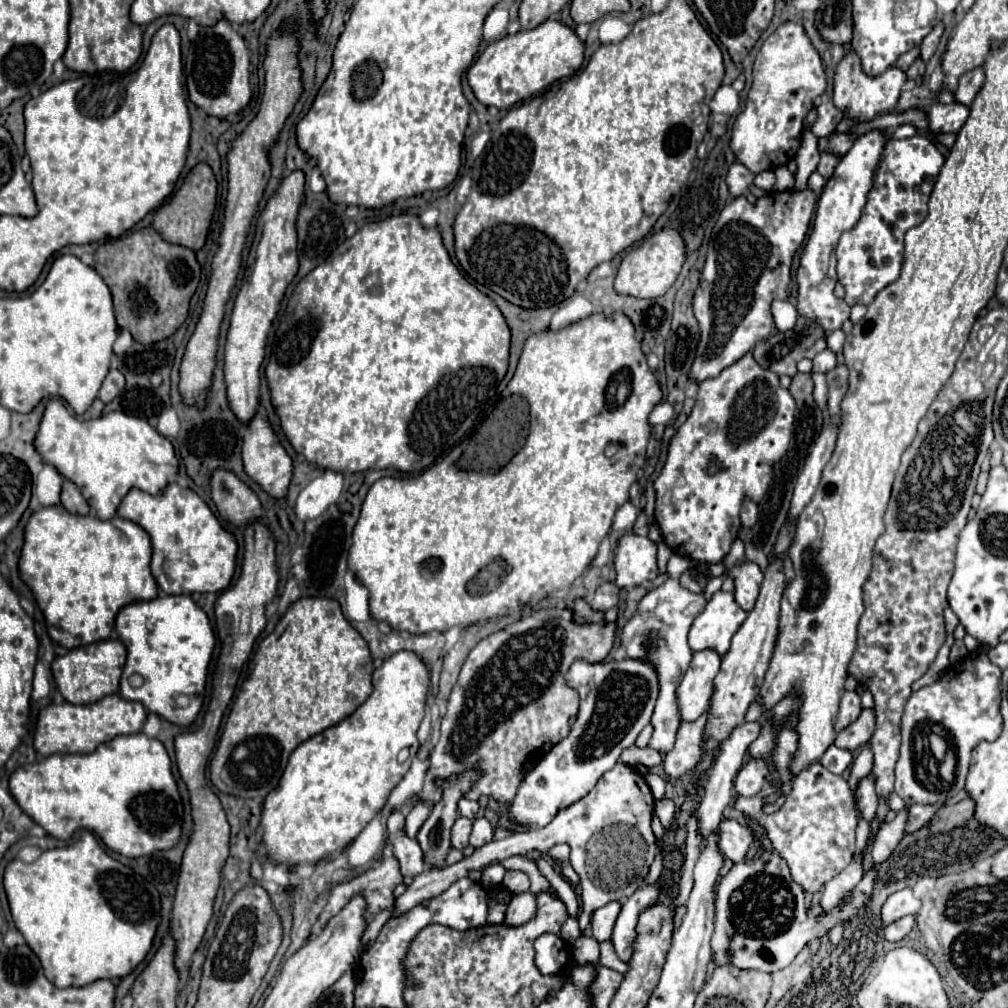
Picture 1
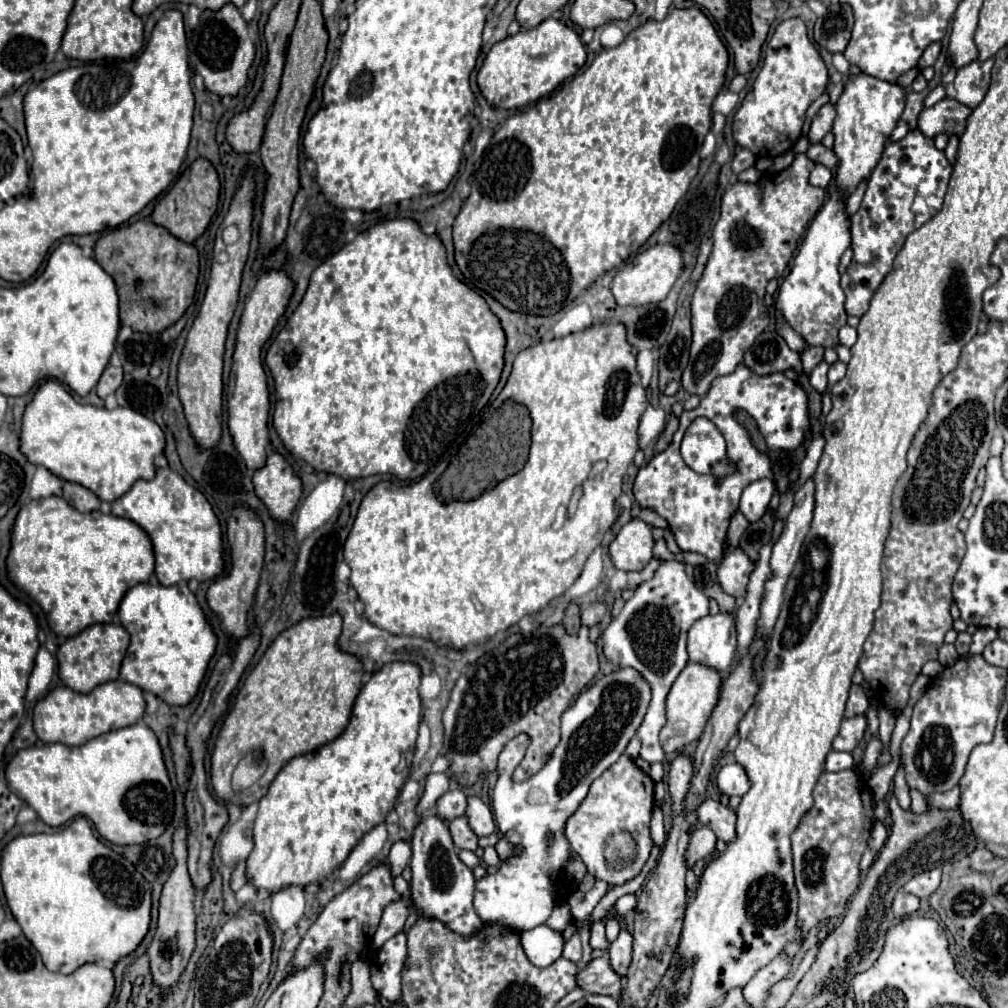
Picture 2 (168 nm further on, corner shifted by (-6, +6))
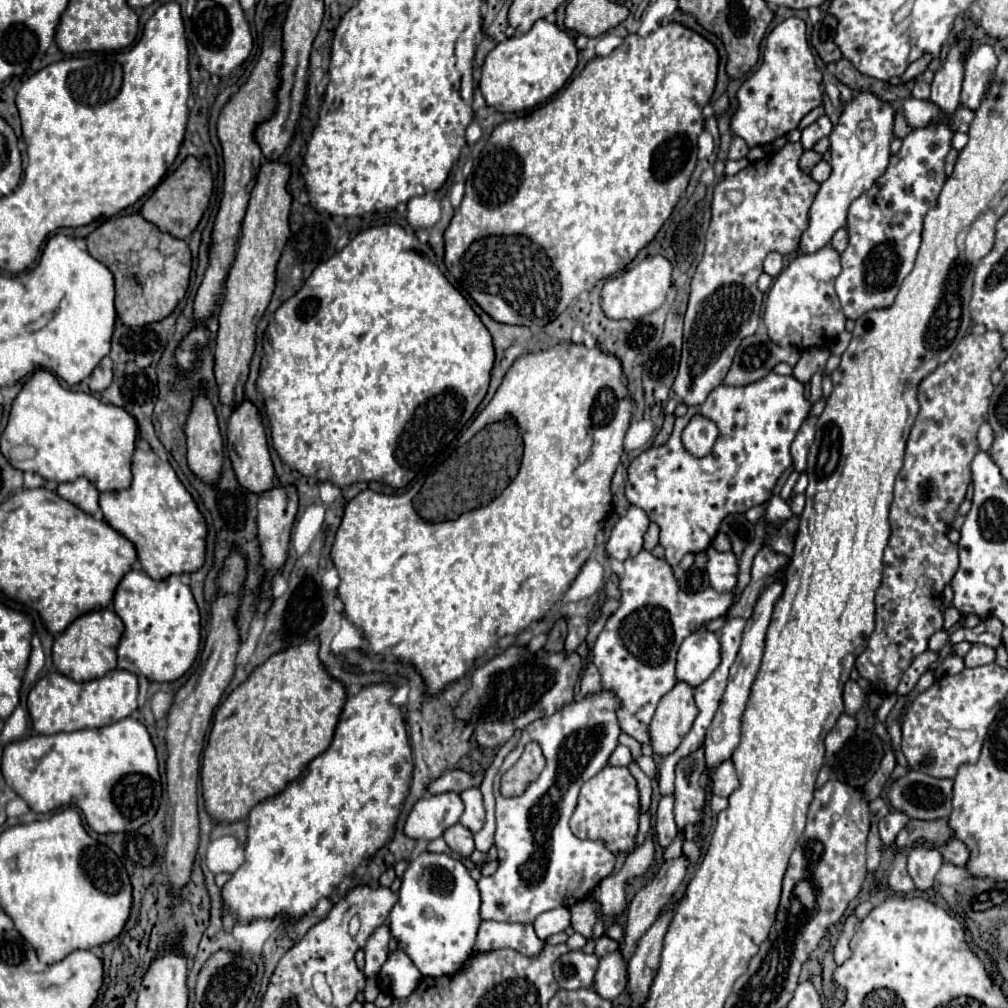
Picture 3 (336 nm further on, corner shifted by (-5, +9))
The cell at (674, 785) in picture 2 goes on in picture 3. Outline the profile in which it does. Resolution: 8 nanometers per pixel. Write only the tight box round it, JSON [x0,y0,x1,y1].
[654,797,678,849]

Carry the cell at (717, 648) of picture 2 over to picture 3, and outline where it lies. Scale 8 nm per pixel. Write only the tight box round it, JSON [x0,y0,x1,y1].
[676,631,720,687]

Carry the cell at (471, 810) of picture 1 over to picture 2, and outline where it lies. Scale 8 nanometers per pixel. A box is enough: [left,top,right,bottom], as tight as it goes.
[437,788,467,820]

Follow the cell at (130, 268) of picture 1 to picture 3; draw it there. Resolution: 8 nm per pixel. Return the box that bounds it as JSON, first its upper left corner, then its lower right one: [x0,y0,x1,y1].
[86,215,192,327]

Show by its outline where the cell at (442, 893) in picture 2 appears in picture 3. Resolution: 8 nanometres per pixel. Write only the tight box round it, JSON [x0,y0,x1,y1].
[390,853,480,977]

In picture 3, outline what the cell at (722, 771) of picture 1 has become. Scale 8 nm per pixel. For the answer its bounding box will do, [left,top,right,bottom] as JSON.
[618,855,688,961]

